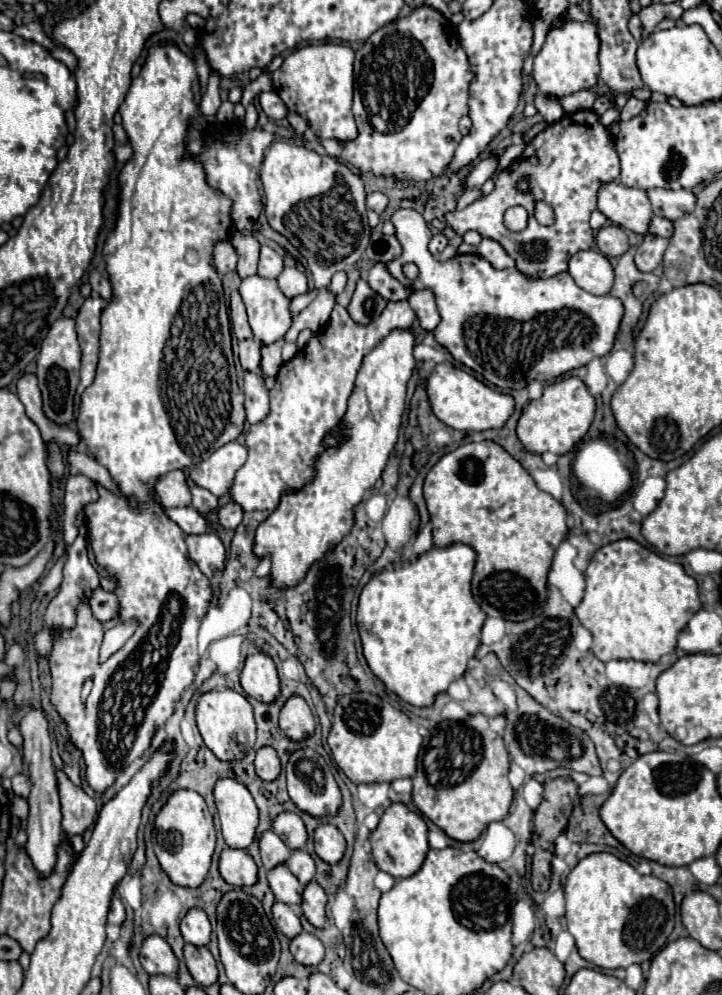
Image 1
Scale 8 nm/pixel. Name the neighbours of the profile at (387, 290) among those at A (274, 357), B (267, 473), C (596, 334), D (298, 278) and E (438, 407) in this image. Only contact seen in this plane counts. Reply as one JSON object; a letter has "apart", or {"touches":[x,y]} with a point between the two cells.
{"A":"apart","B":{"touches":[397,300]},"C":{"touches":[396,278]},"D":"apart","E":"apart"}

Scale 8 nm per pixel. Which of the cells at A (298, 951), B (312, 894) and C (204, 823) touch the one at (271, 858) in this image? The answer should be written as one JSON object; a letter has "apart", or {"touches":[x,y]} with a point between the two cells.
{"A":"apart","B":"apart","C":"apart"}

